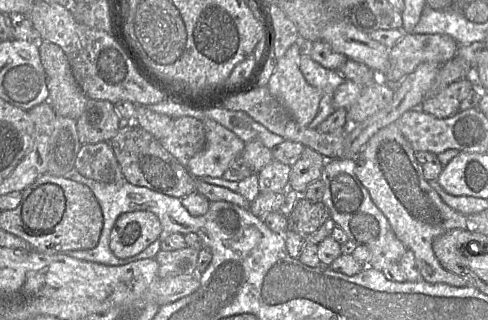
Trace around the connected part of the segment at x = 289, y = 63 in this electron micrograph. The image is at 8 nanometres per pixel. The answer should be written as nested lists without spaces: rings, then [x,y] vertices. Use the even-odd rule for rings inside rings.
[[[301,40],[277,60],[267,87],[291,117],[306,127],[318,113],[322,93],[305,80],[299,67],[300,56]]]

